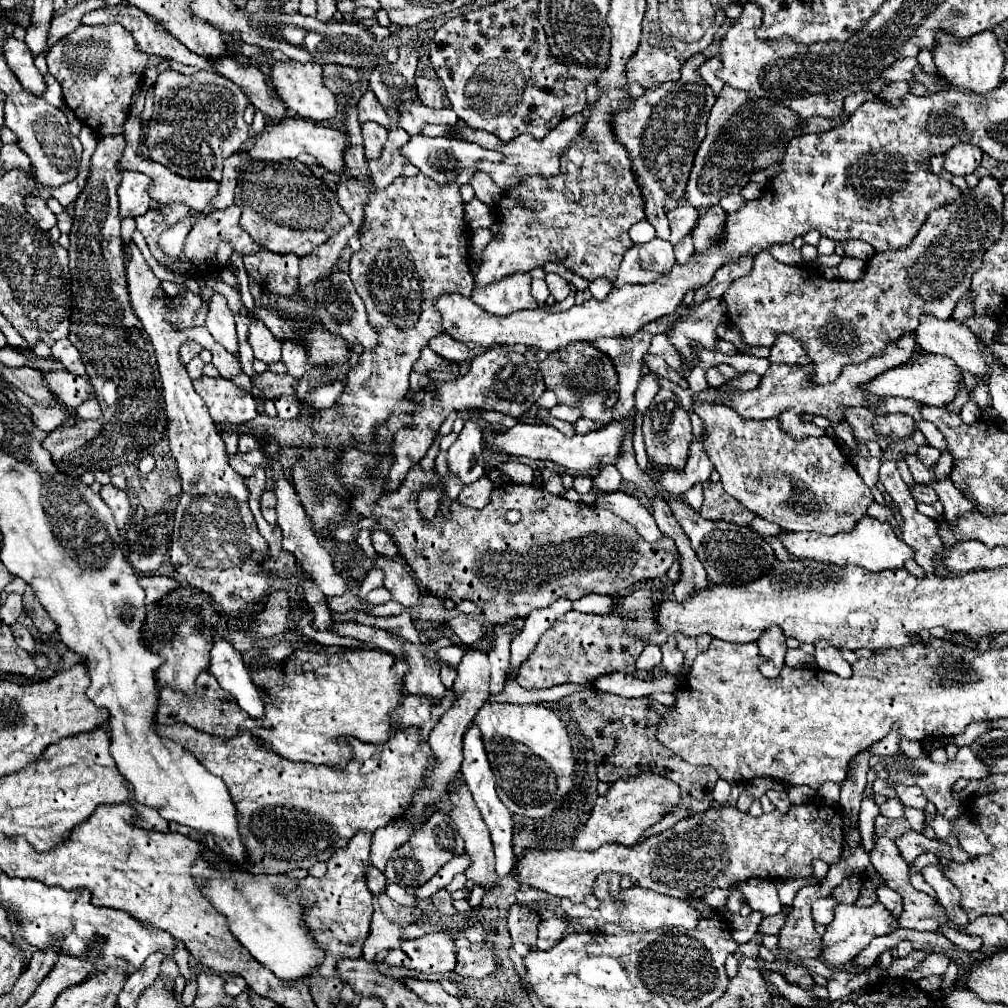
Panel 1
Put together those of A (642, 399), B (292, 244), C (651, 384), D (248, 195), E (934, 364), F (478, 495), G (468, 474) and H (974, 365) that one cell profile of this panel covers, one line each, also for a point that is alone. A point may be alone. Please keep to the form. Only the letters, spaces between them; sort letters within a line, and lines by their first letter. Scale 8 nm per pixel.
A C
B D
E
F
G
H

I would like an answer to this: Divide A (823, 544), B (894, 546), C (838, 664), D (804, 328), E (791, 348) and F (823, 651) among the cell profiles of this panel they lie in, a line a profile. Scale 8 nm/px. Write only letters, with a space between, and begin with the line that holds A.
A B
C F
D
E

